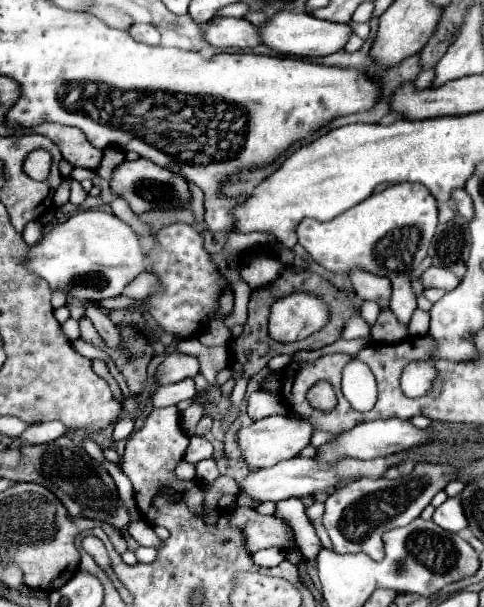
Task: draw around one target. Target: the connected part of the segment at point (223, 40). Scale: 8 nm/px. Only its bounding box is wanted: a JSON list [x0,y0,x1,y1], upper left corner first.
[200,17,262,49]

